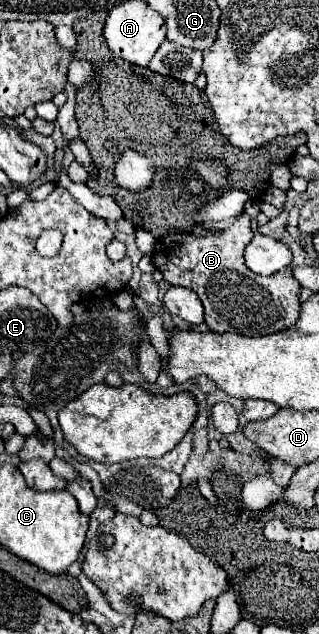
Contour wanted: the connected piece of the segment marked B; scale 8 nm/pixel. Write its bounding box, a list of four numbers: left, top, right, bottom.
[154,213,302,337]

